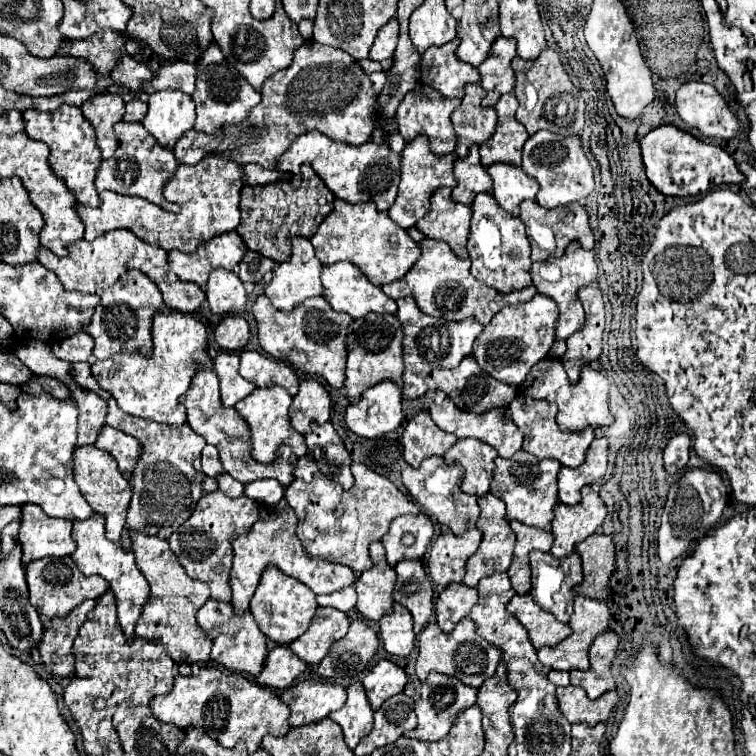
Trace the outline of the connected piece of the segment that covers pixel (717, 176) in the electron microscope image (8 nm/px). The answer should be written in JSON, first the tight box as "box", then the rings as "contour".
{"box":[641,125,745,197],"contour":[[[659,125],[657,129],[649,131],[641,139],[641,153],[647,179],[663,195],[675,195],[675,197],[701,195],[713,187],[735,185],[745,179],[743,173],[737,169],[735,161],[729,157],[729,153],[725,153],[721,147],[713,143],[699,141],[697,137],[677,129],[675,125]]]}

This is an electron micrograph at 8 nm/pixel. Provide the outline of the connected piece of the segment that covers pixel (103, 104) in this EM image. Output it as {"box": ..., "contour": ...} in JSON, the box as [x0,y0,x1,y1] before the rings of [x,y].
{"box":[81,93,125,159],"contour":[[[95,93],[81,105],[81,109],[97,131],[97,145],[103,153],[103,159],[109,159],[119,147],[113,125],[123,119],[125,101],[117,93]]]}

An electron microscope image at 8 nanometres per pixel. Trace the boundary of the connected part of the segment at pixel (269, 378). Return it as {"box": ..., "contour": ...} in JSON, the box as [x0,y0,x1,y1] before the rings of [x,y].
{"box":[239,351,299,395],"contour":[[[243,351],[239,359],[241,359],[239,375],[249,379],[251,383],[255,383],[257,387],[279,385],[279,387],[285,387],[291,395],[297,393],[299,377],[287,363],[277,361],[269,355],[257,353],[257,351]]]}

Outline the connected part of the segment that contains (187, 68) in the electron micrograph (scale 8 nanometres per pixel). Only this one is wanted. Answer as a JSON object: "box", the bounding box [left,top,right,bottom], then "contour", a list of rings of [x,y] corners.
{"box":[147,61,197,95],"contour":[[[183,61],[165,63],[155,75],[155,79],[147,83],[147,93],[161,91],[161,89],[179,89],[191,95],[195,91],[195,77],[197,77],[195,65],[189,65]]]}

